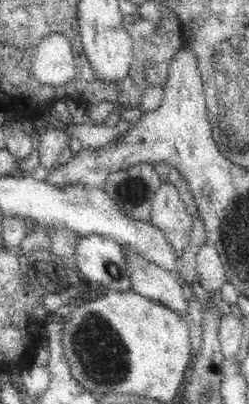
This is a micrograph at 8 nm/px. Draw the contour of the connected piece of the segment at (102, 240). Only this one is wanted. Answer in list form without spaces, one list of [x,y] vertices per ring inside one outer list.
[[[86,235],[78,239],[73,266],[89,283],[119,291],[132,289],[126,271],[126,255],[120,243],[109,236]]]

